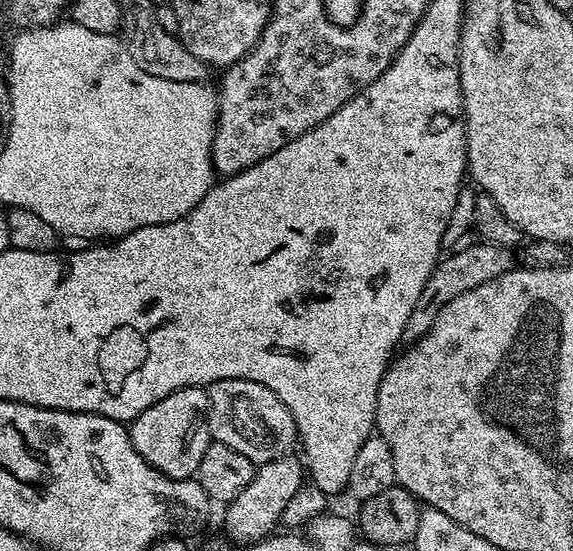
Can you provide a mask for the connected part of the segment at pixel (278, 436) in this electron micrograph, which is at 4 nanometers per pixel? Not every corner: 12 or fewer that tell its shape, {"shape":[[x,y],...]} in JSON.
{"shape":[[264,384],[208,387],[210,436],[256,464],[291,453],[292,412]]}

